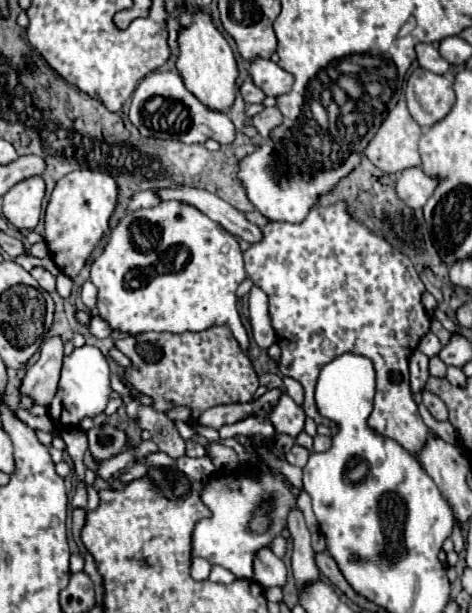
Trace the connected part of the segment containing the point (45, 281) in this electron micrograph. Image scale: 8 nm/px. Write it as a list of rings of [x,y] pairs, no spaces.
[[[33,268],[31,270],[31,276],[39,282],[39,286],[47,292],[53,292],[55,290],[55,276],[51,272],[47,272],[45,268]]]

